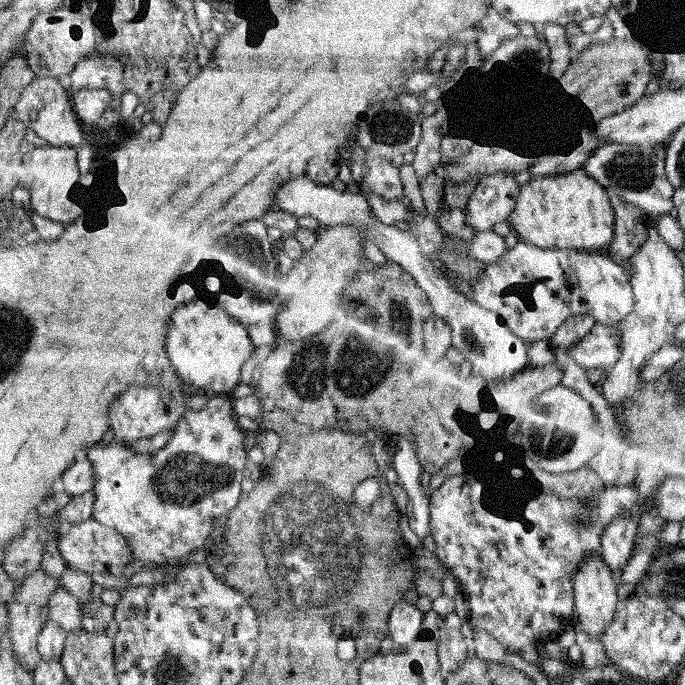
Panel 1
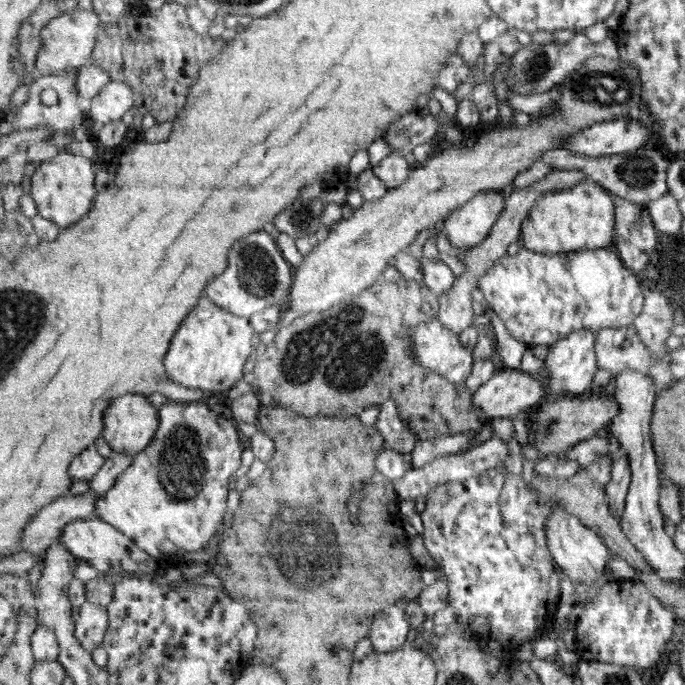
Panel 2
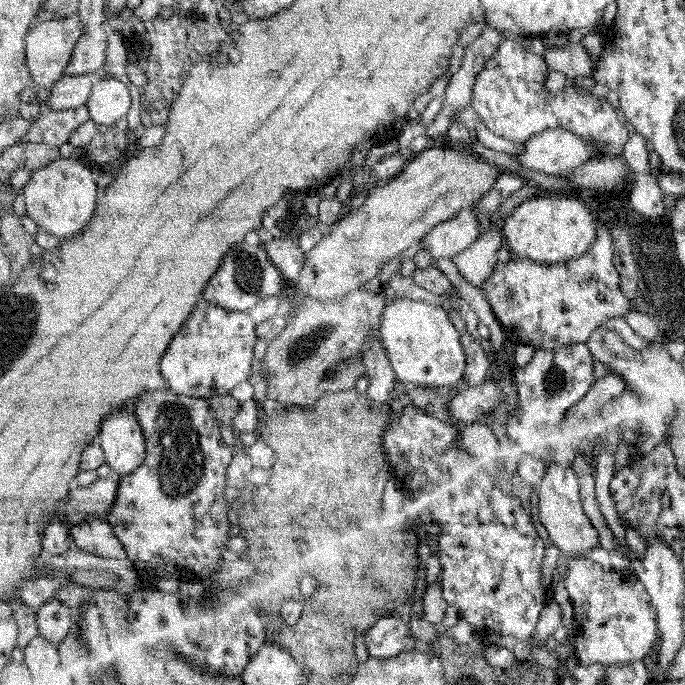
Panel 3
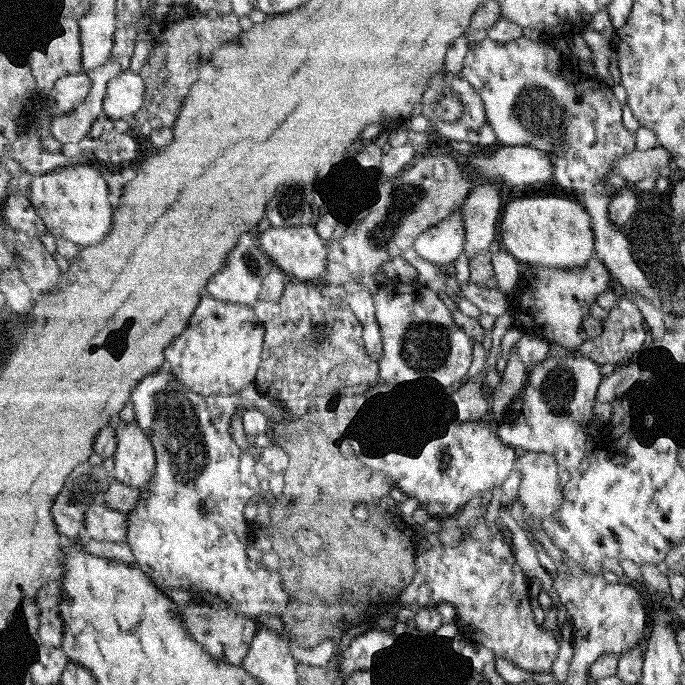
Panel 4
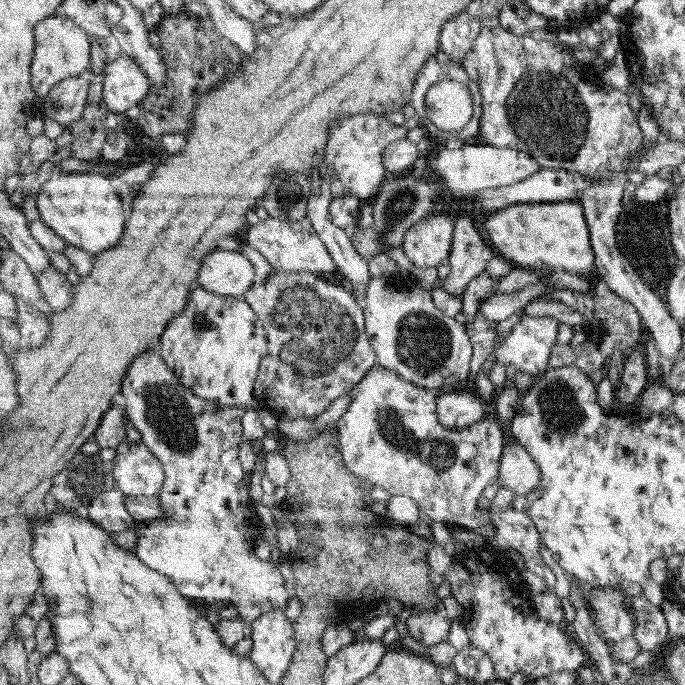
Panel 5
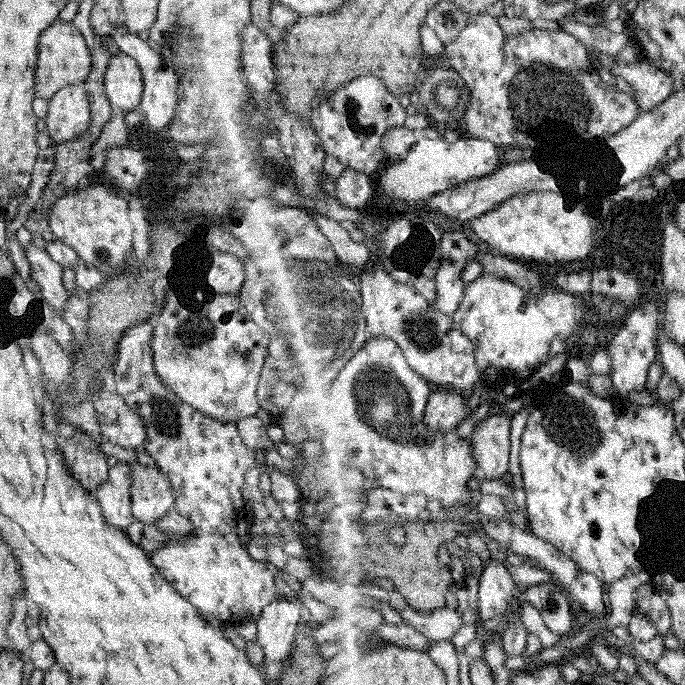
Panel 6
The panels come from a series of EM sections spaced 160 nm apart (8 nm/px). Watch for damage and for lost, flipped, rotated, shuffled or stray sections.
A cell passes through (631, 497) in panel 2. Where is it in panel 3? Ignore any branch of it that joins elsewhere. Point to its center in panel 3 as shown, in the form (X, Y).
(664, 574)

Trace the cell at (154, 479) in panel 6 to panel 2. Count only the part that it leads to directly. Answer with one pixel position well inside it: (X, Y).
(131, 424)

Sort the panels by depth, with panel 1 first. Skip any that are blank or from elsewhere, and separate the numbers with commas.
1, 2, 3, 4, 5, 6

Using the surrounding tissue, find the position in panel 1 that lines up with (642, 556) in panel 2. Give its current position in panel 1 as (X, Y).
(650, 559)

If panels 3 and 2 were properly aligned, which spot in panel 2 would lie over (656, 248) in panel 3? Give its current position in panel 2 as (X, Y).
(663, 246)

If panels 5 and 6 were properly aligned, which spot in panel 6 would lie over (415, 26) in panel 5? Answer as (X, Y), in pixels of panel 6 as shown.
(413, 18)

